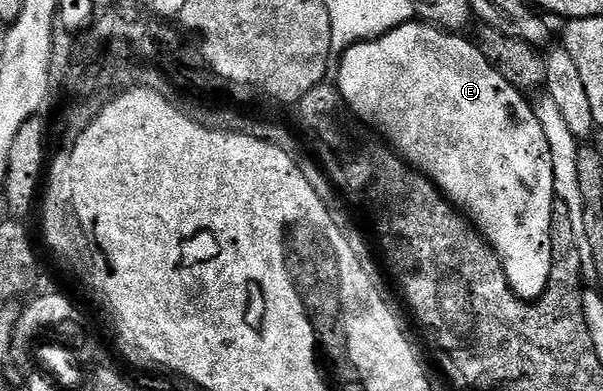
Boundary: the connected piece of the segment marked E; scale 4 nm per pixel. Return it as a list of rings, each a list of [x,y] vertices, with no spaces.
[[[412,20],[403,26],[393,28],[379,38],[359,42],[356,46],[348,48],[338,59],[338,62],[339,82],[337,81],[337,89],[347,102],[348,110],[364,126],[378,132],[388,143],[393,144],[394,149],[420,174],[431,179],[460,211],[466,212],[468,215],[476,214],[476,218],[473,218],[473,225],[486,238],[487,242],[494,248],[496,256],[503,262],[503,271],[509,280],[511,291],[518,298],[524,300],[542,299],[548,293],[555,269],[553,215],[557,199],[549,140],[545,140],[545,132],[541,128],[541,120],[537,120],[534,105],[523,99],[526,98],[524,91],[513,88],[513,84],[509,84],[509,80],[505,80],[505,76],[501,76],[501,72],[497,72],[497,68],[493,68],[493,64],[489,64],[489,60],[485,60],[485,56],[479,51],[479,47],[475,45],[474,41],[467,39],[466,42],[463,36],[458,33],[440,30],[438,26],[432,26],[422,20]]]

